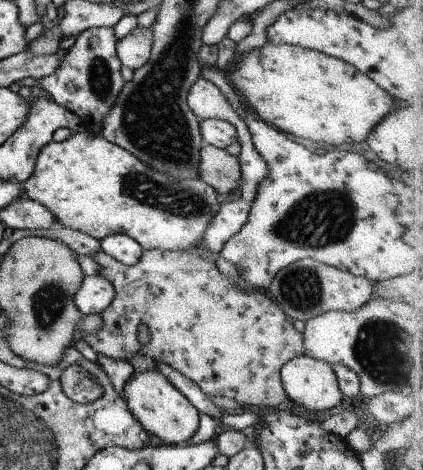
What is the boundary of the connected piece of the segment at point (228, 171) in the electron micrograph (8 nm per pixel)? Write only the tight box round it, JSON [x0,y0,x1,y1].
[199,143,241,193]

